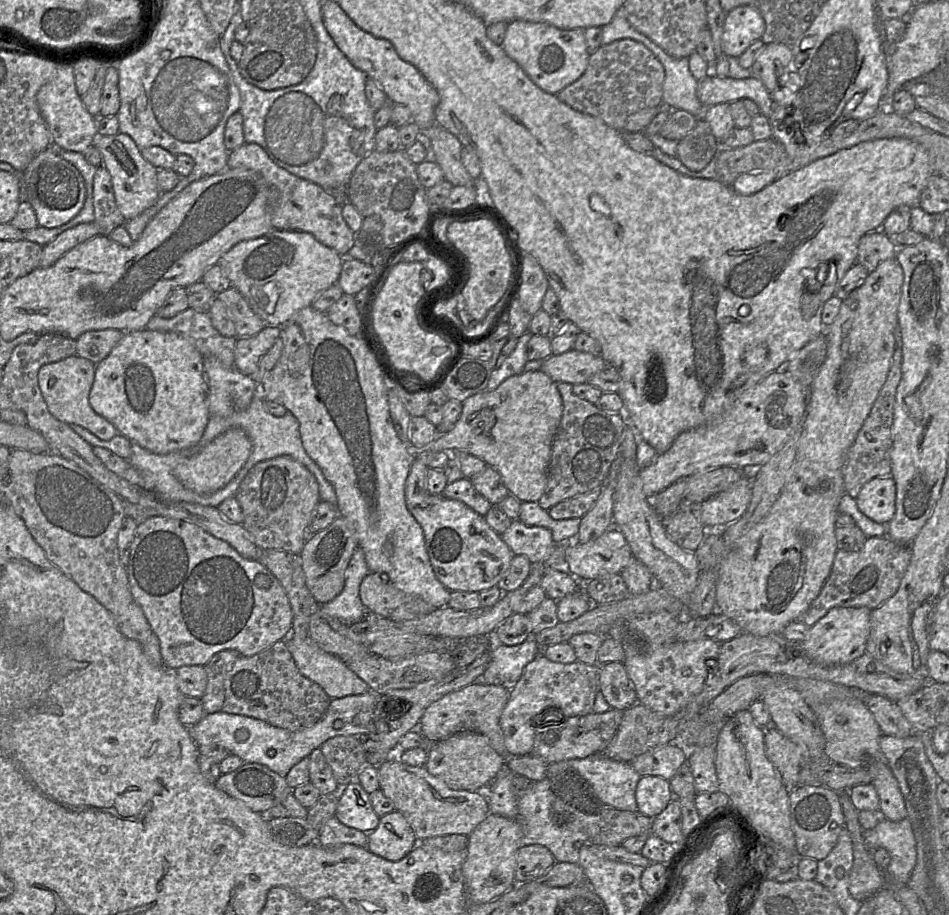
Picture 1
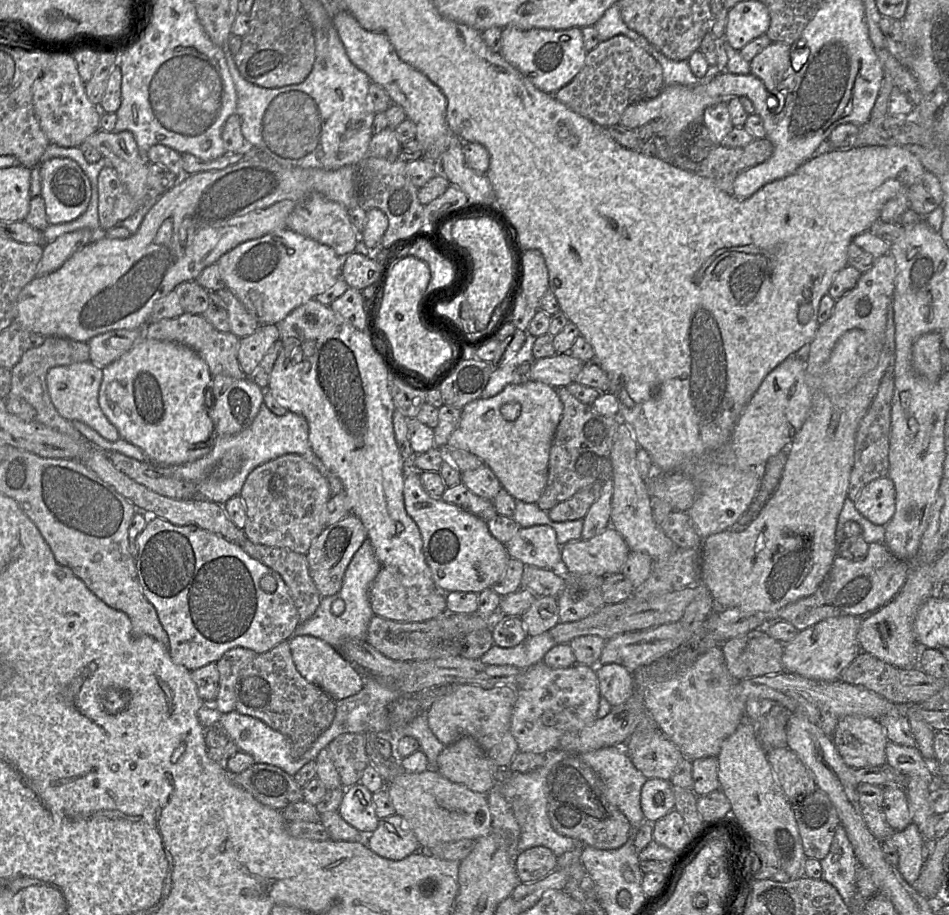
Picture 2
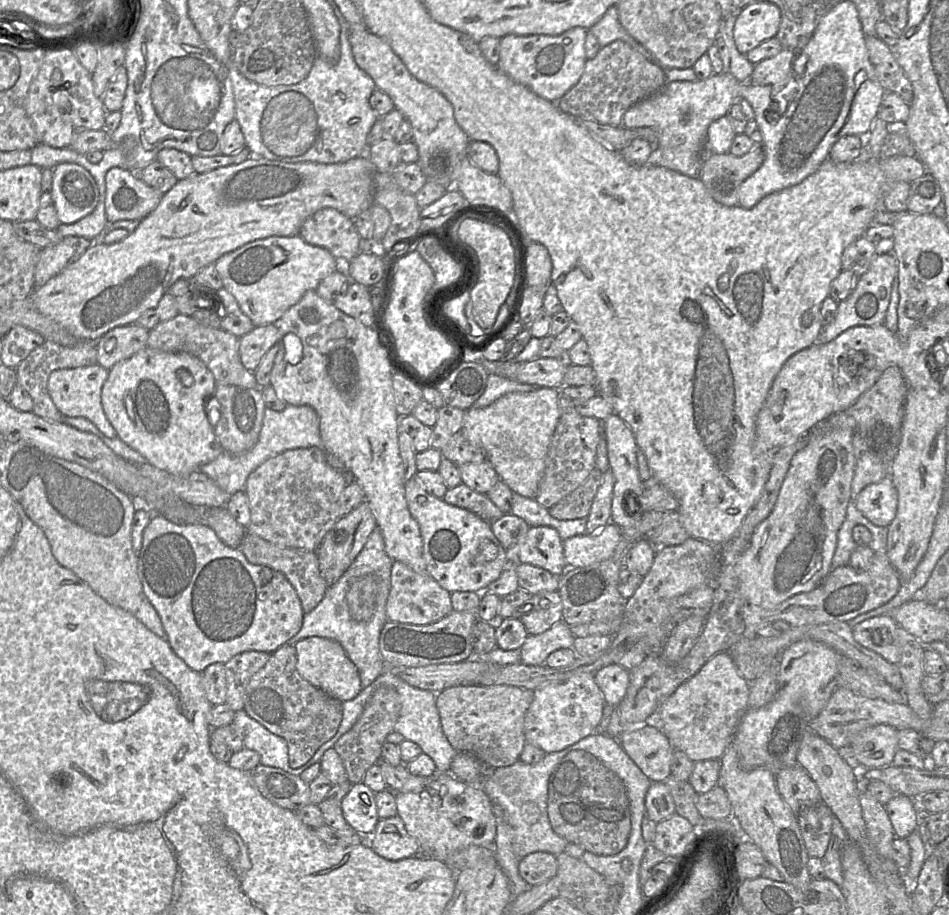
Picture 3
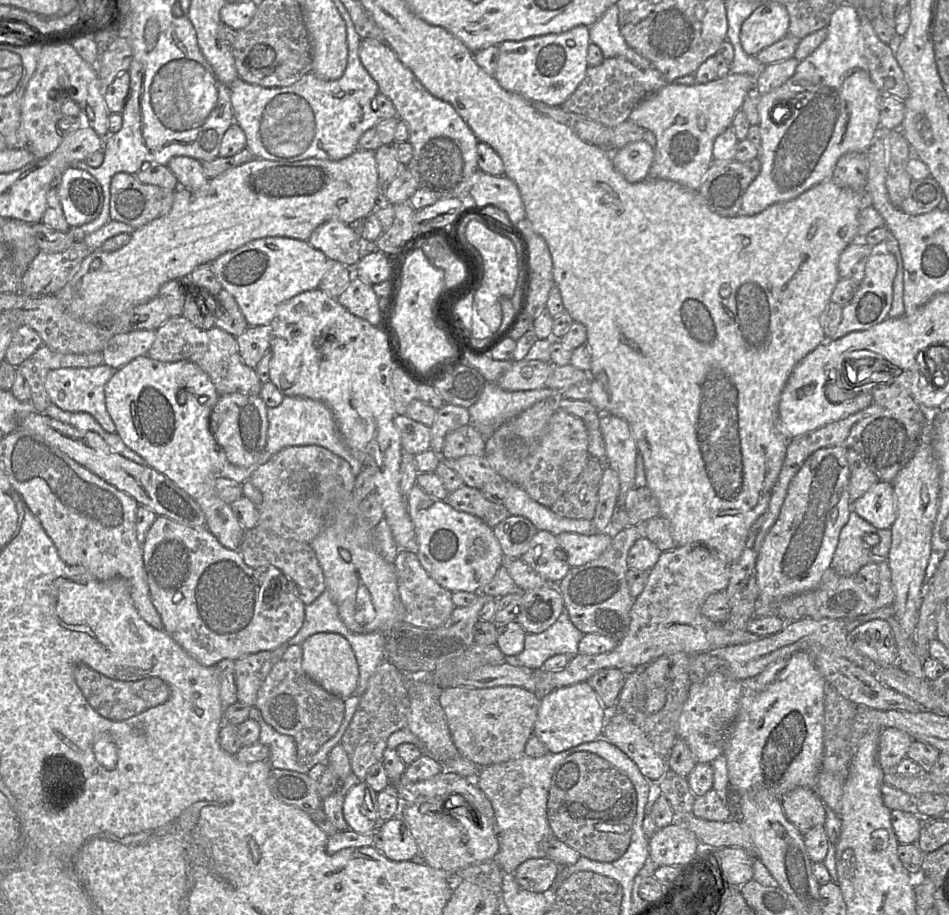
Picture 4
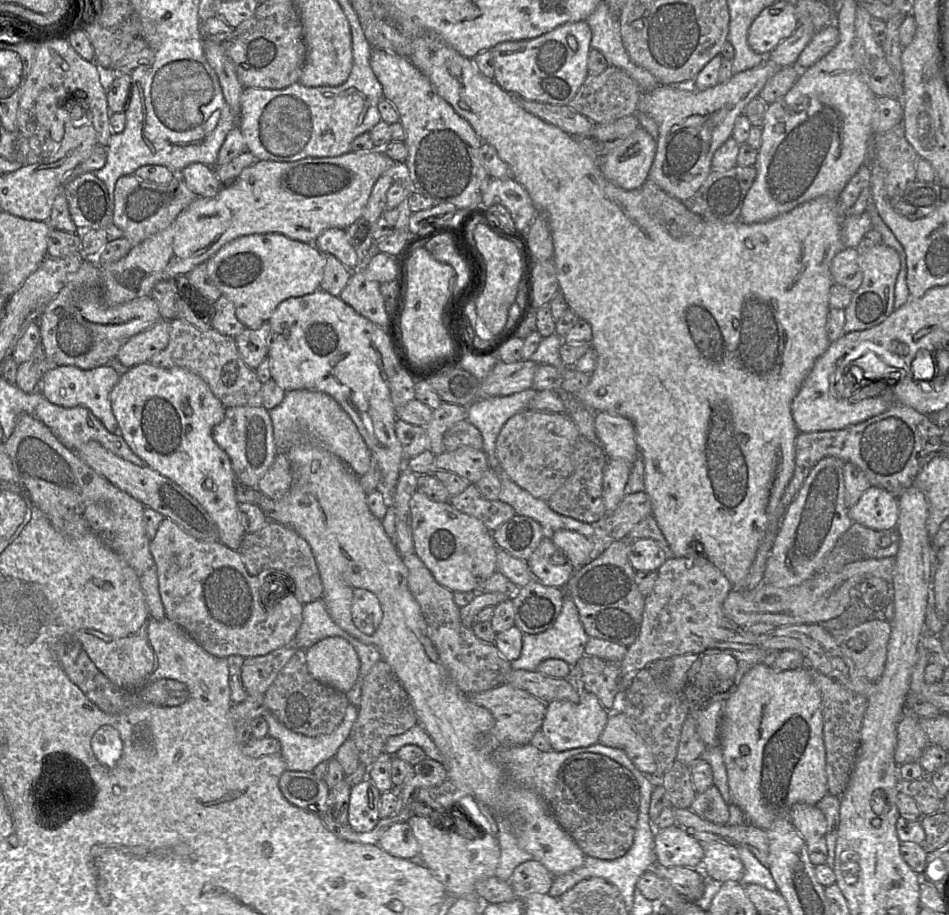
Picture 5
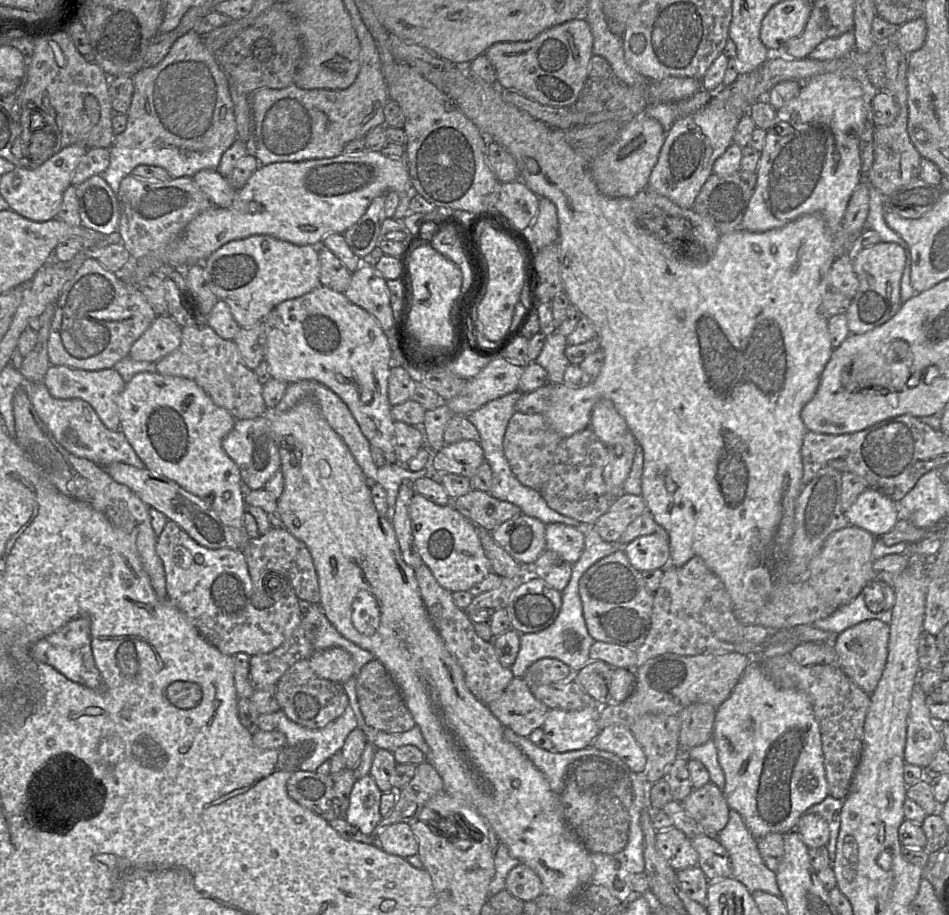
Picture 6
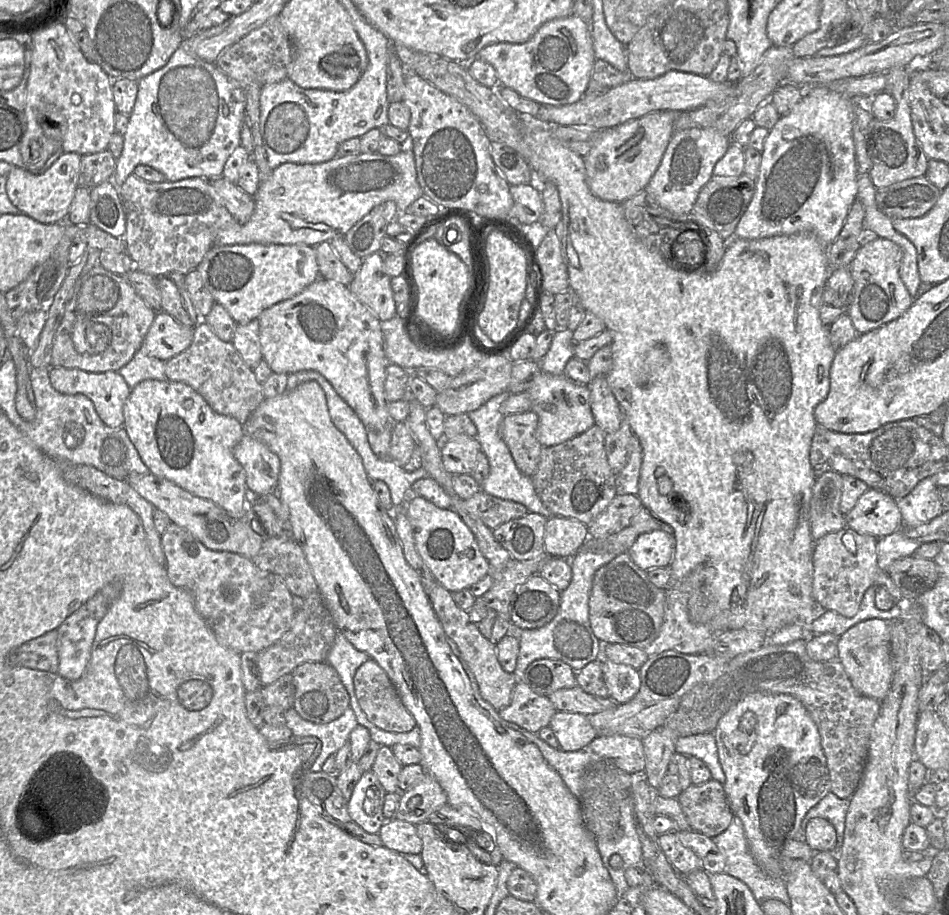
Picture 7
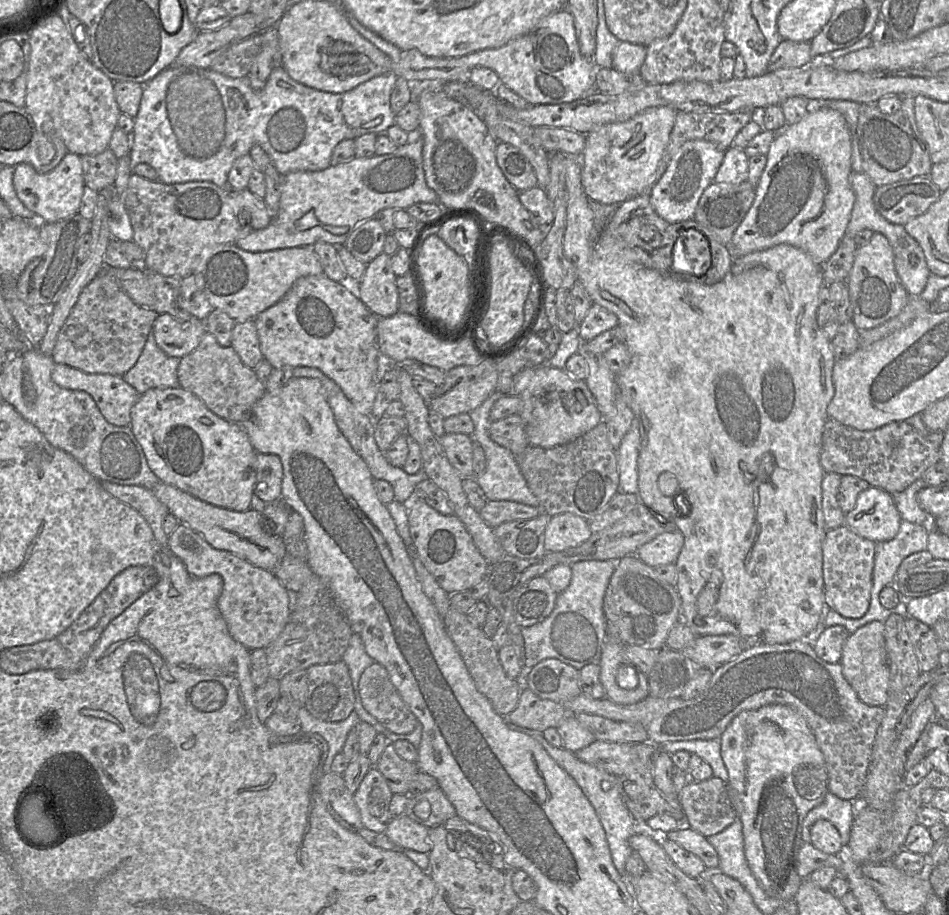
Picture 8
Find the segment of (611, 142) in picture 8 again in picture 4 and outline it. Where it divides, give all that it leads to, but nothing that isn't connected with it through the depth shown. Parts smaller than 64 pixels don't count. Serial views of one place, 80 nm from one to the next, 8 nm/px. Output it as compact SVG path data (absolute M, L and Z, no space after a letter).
M645 140L632 142L612 152L614 168L629 183L638 183L650 176L654 161L654 148Z

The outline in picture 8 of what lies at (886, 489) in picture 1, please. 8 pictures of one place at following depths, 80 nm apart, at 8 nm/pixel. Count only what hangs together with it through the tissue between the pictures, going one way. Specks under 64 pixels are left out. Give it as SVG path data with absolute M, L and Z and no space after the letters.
M873 486L862 491L855 507L845 514L845 525L848 528L875 543L893 539L901 522L902 517L893 495Z

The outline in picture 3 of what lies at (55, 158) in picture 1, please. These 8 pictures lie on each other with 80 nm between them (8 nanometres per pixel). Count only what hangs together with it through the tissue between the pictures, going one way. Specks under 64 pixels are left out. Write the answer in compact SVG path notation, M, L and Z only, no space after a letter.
M61 163L53 168L50 193L62 224L72 224L89 215L99 201L95 179L74 163Z

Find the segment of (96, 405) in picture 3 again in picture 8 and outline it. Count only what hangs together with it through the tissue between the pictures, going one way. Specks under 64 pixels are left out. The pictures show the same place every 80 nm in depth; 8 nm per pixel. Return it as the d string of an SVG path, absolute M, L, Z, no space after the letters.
M54 363L52 380L60 387L88 393L98 406L103 417L112 425L128 427L131 410L140 394L122 376L111 374L92 374L64 364Z

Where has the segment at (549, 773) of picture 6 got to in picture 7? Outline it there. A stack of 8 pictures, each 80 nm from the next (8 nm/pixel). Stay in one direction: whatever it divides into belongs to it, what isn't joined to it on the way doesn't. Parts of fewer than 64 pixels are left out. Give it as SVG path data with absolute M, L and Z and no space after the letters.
M509 722L507 726L522 733L530 742L534 743L541 751L547 763L555 769L568 789L580 799L583 790L583 774L589 764L601 759L587 749L578 751L564 751L553 748L543 741L537 733L523 729L515 723Z

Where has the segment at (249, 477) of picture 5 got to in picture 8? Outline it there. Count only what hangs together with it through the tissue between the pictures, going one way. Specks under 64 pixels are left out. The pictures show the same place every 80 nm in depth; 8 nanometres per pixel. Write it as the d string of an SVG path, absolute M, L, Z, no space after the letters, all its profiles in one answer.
M256 454L254 494L265 503L279 502L282 495L283 466L274 454Z

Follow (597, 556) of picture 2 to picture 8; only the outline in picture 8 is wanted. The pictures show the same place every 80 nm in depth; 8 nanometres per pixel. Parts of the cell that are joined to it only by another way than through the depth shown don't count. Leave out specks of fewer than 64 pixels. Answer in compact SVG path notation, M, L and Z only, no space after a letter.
M573 514L551 516L545 530L546 552L561 552L575 548L592 535L589 521Z

